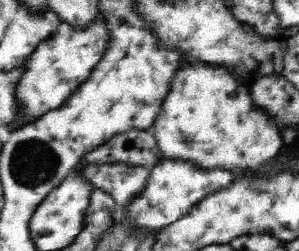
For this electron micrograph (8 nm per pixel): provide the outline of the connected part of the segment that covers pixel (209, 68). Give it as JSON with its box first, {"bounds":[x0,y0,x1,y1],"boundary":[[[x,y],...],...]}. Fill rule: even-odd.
{"bounds":[151,61,283,169],"boundary":[[[208,61],[186,62],[174,75],[171,88],[151,129],[164,158],[191,160],[208,168],[254,169],[279,154],[283,138],[276,130],[276,121],[266,108],[253,99],[252,85],[240,69]]]}

